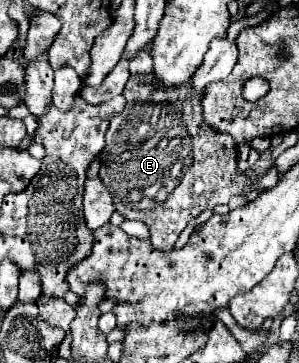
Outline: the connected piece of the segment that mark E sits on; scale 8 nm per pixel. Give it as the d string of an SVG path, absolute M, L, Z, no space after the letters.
M137 74L137 76L131 76L131 78L127 80L125 90L123 90L123 96L125 96L125 100L127 100L127 104L125 104L125 116L115 116L115 118L113 118L115 122L111 122L111 126L109 126L107 144L105 144L103 152L101 152L101 172L99 172L99 176L101 176L103 184L107 186L107 190L111 192L111 198L113 198L113 204L115 204L117 212L121 212L127 220L141 220L141 222L145 222L145 224L149 226L149 232L151 232L151 244L153 244L155 248L167 252L167 250L171 250L171 248L175 246L175 242L177 242L179 234L185 230L185 226L187 226L191 220L195 220L203 210L213 210L217 204L229 204L231 196L235 196L235 194L243 194L243 192L255 190L255 188L265 190L265 188L269 188L269 186L275 186L275 184L277 184L277 178L279 178L279 172L277 172L277 168L273 166L263 178L259 178L259 180L249 180L243 172L237 170L237 146L235 146L233 138L231 138L229 134L217 134L217 132L211 130L207 124L203 124L203 118L201 118L201 96L203 96L203 94L199 94L199 96L193 94L189 84L183 84L183 86L179 86L179 88L169 88L169 90L165 90L165 88L159 86L157 80L153 80L153 78L155 78L153 74Z

